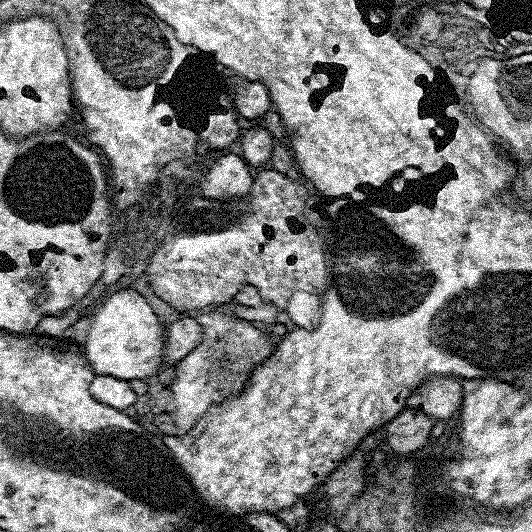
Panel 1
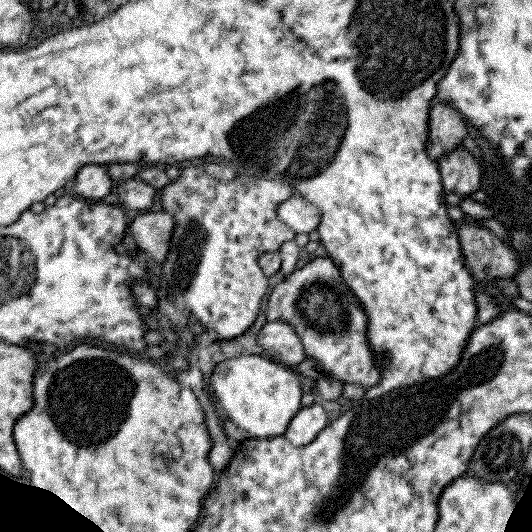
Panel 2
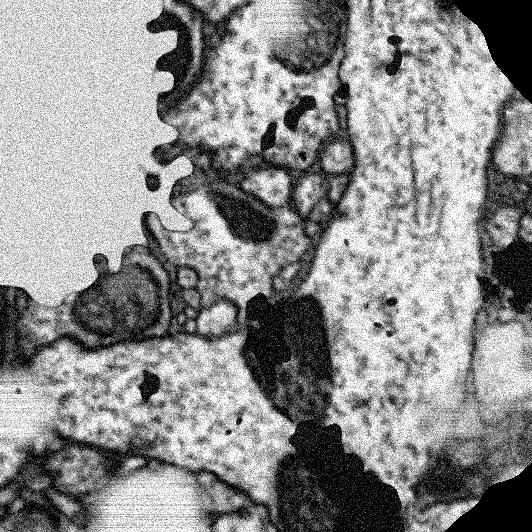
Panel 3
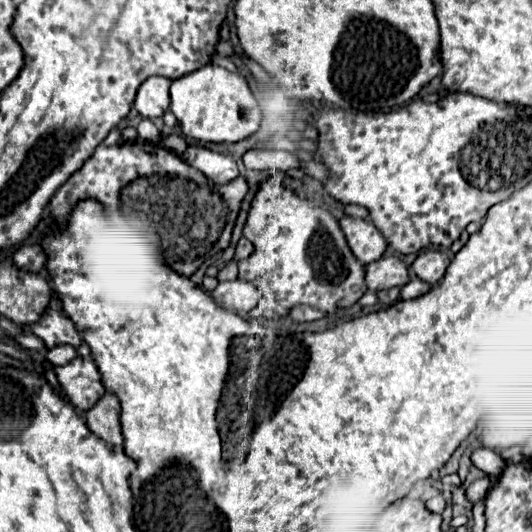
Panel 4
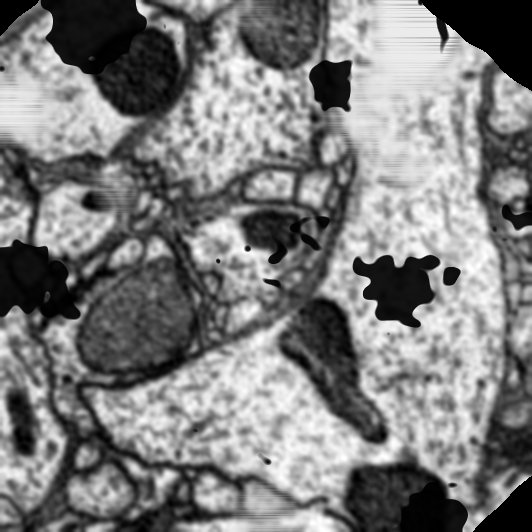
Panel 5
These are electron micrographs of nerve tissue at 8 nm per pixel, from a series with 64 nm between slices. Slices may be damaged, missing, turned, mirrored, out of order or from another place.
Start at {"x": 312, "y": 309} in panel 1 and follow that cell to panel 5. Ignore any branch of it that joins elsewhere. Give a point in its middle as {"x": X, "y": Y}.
{"x": 244, "y": 313}

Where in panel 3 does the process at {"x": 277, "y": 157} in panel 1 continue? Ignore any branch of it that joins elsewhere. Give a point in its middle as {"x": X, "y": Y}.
{"x": 321, "y": 213}

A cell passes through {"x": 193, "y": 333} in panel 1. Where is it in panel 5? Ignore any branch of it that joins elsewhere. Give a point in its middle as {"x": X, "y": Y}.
{"x": 130, "y": 250}

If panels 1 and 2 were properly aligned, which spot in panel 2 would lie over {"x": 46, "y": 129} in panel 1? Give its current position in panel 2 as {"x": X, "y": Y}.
{"x": 37, "y": 381}

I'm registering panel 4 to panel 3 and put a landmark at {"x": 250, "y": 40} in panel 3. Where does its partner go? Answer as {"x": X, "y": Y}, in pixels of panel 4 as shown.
{"x": 453, "y": 123}

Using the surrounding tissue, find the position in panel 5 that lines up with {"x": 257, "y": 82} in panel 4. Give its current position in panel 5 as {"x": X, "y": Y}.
{"x": 82, "y": 175}

